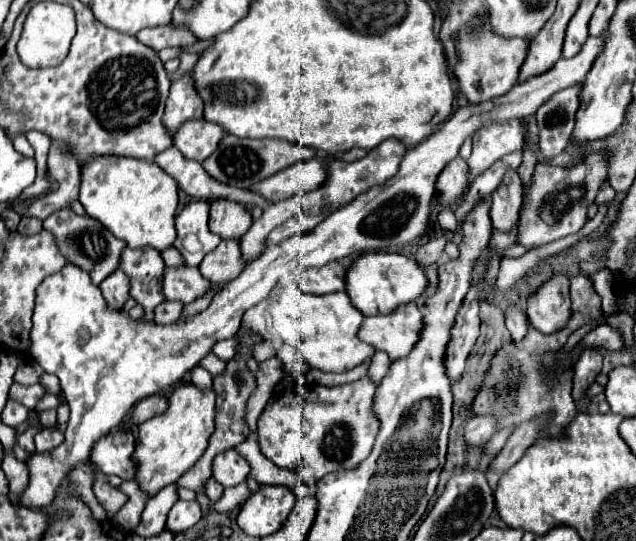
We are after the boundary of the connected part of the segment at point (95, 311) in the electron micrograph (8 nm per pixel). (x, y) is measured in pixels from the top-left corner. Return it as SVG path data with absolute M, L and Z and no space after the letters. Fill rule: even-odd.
M589 37L575 57L561 57L555 67L551 67L551 71L517 83L499 99L481 105L459 107L441 129L437 129L423 143L407 149L399 171L387 179L383 187L365 191L355 201L347 203L347 207L321 221L313 231L285 239L279 245L269 245L257 261L247 265L247 269L235 281L223 287L219 299L215 299L211 307L197 313L189 321L155 325L133 321L121 311L111 311L101 297L99 287L93 285L91 277L73 263L67 263L61 271L43 279L43 283L39 283L35 289L31 355L47 373L59 377L63 395L71 407L71 419L67 423L65 441L57 449L35 453L29 459L29 487L21 495L21 505L49 505L63 475L79 461L89 459L93 443L119 425L133 403L169 389L189 369L193 369L217 341L235 337L243 313L269 297L283 271L283 265L293 263L303 267L319 267L353 253L387 249L391 245L409 243L415 237L421 237L429 227L437 177L445 165L457 157L463 141L485 123L499 119L507 121L513 117L525 119L547 99L551 99L555 91L583 83L591 63L595 63L603 51L603 43L603 37Z

